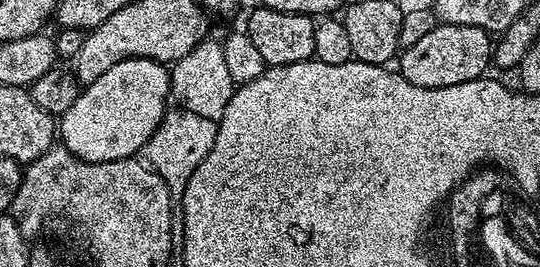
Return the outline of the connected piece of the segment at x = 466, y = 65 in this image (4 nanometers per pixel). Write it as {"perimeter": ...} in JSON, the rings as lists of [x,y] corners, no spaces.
{"perimeter":[[[439,23],[421,41],[409,46],[397,59],[400,75],[418,87],[448,87],[484,78],[493,63],[493,39],[488,31],[473,25]]]}

